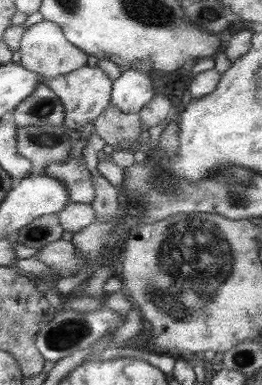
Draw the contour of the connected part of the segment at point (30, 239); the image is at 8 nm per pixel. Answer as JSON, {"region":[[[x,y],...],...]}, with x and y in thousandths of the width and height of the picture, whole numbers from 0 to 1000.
{"region":[[[221,553],[172,556],[134,566],[61,605],[61,629],[156,647],[183,631],[237,621],[240,592],[229,587]]]}

